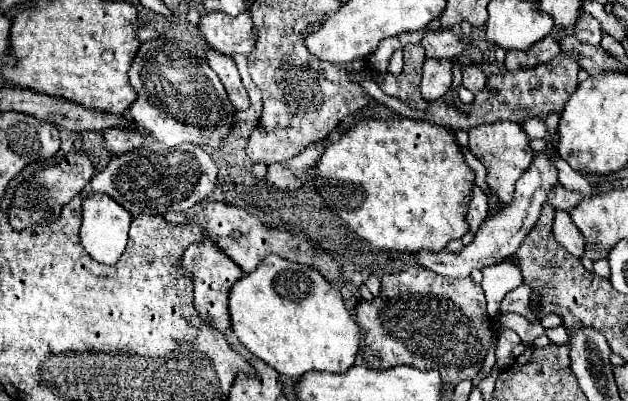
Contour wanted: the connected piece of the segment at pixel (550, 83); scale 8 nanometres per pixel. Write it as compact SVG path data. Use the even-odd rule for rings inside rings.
M561 52L549 64L539 64L537 68L517 70L517 72L499 72L487 78L487 84L481 92L475 94L471 104L463 104L457 92L449 90L445 96L433 100L427 110L427 120L449 126L453 130L469 130L473 126L481 126L495 120L525 120L525 118L541 118L545 112L561 112L565 100L577 88L577 54L575 52Z

